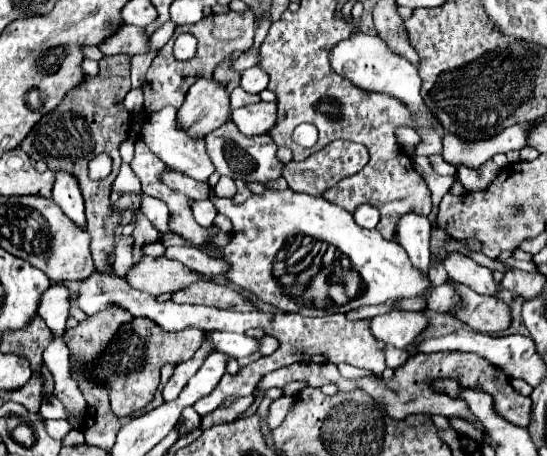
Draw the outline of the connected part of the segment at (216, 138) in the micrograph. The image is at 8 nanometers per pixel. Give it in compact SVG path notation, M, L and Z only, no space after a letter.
M229 119L223 127L217 127L209 135L205 135L205 145L219 175L227 175L231 179L241 179L241 181L261 181L261 183L269 183L271 179L281 177L283 163L275 157L277 145L273 143L273 139L269 135L257 135L257 137L241 135L233 119Z

